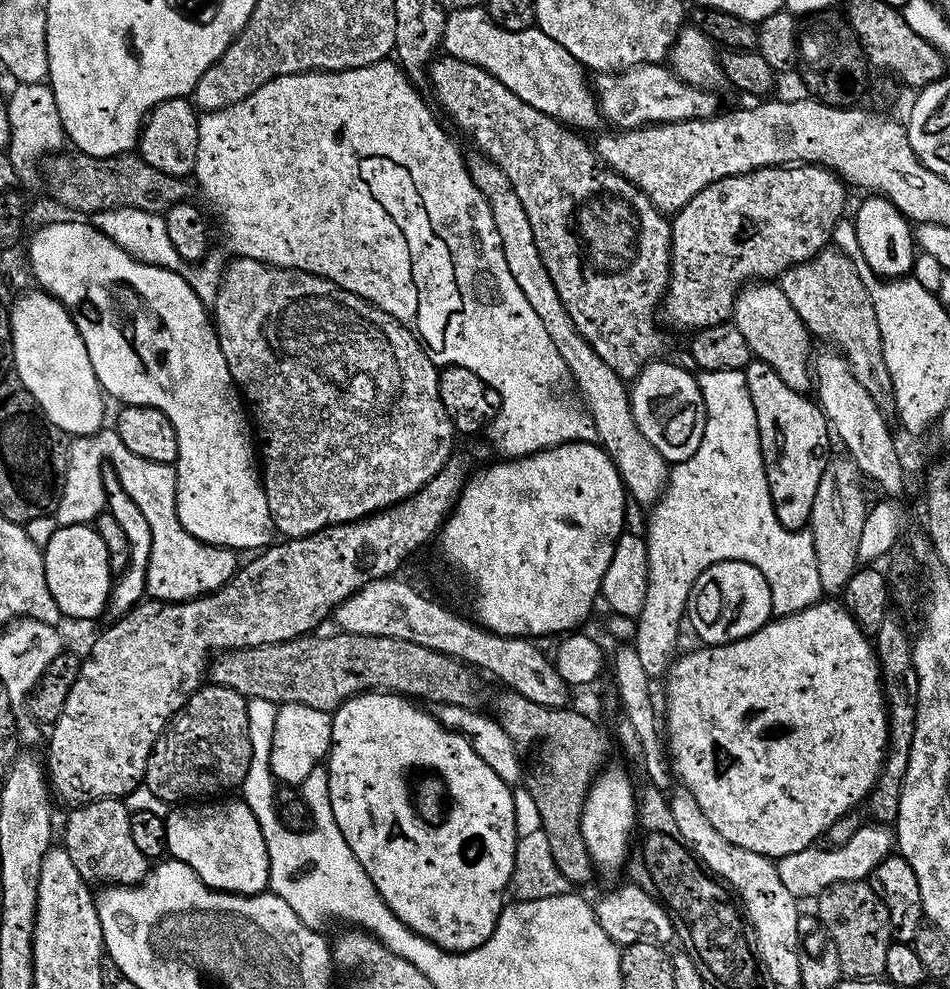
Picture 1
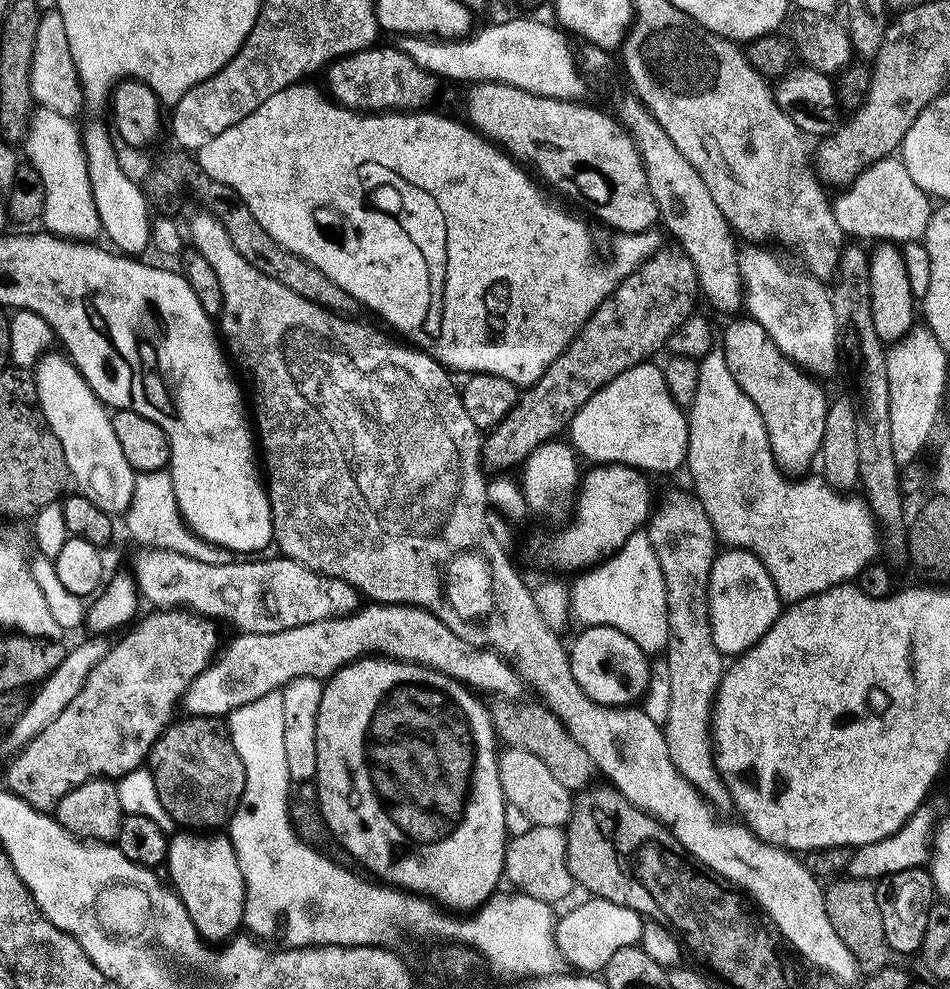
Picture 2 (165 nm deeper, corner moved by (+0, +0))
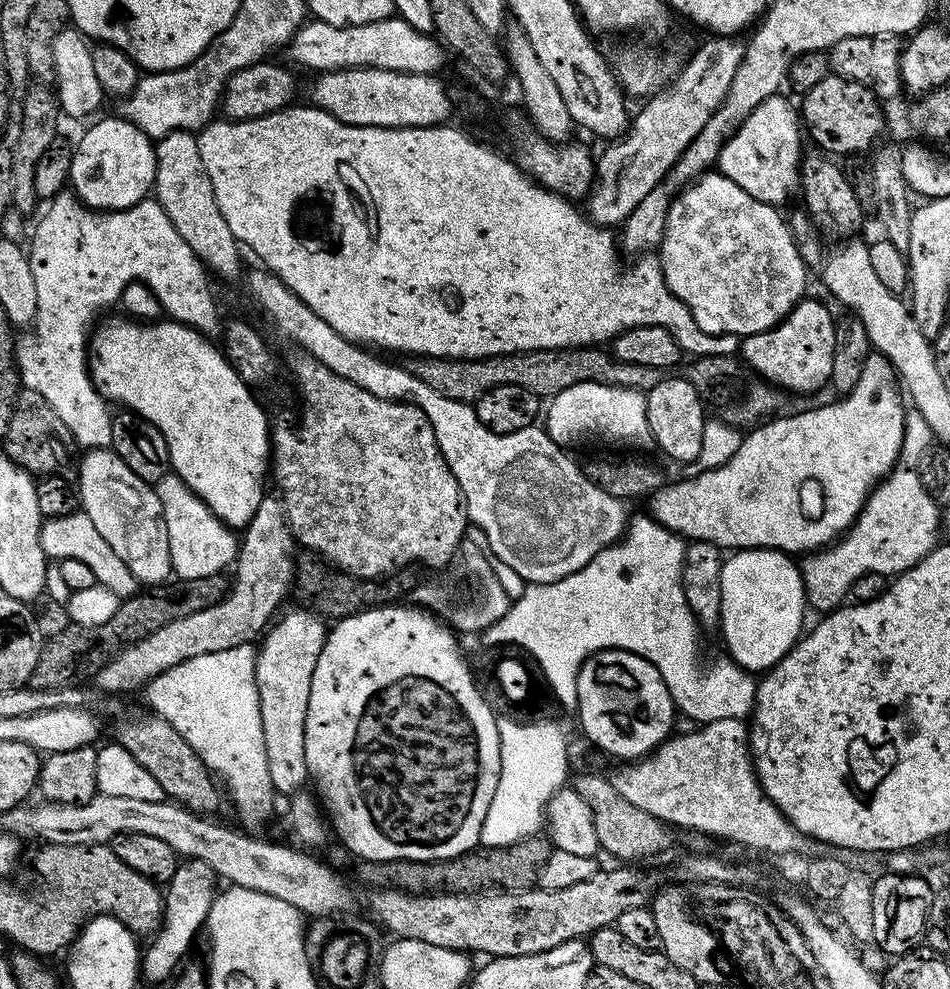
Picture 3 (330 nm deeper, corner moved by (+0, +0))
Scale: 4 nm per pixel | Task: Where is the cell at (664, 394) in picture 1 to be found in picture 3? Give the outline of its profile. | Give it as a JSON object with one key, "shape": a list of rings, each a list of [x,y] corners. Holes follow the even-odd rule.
{"shape":[[[578,383],[551,397],[544,410],[544,429],[563,448],[592,436],[628,448],[652,448],[654,435],[647,418],[646,395],[640,389],[604,383]]]}

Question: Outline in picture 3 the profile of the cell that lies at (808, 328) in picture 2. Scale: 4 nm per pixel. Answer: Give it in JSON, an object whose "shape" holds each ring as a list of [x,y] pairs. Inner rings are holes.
{"shape":[[[704,174],[699,179],[695,179],[669,203],[664,228],[664,240],[661,241],[658,247],[660,267],[664,269],[664,280],[667,282],[669,290],[675,294],[677,300],[681,300],[691,310],[692,317],[696,319],[700,328],[707,332],[727,334],[737,338],[753,336],[759,332],[770,330],[775,324],[786,319],[794,305],[800,303],[807,293],[805,290],[808,284],[808,265],[801,257],[799,243],[795,239],[792,241],[792,232],[788,229],[787,222],[776,213],[779,211],[773,205],[756,201],[750,194],[746,194],[741,186],[735,185],[726,176],[721,174],[712,175]]]}

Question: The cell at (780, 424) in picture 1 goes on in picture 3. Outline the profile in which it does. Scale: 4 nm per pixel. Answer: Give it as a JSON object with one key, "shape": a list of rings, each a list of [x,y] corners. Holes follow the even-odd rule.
{"shape":[[[804,298],[800,303],[794,305],[786,319],[775,324],[770,330],[743,337],[739,341],[738,352],[747,367],[757,372],[769,384],[775,384],[777,388],[785,393],[816,392],[823,384],[827,385],[831,381],[835,341],[836,320],[834,315],[832,316],[831,310],[820,300]]]}

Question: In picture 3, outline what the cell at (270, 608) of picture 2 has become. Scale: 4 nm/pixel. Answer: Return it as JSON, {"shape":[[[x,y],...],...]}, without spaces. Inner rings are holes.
{"shape":[[[83,510],[71,512],[68,516],[53,516],[45,519],[40,526],[40,541],[45,556],[53,561],[78,558],[78,562],[90,566],[96,582],[106,586],[115,596],[127,598],[136,595],[138,581],[134,578],[130,566],[126,566],[126,562],[114,552],[110,542],[106,542],[106,538],[98,534],[94,522],[90,522],[90,518]]]}

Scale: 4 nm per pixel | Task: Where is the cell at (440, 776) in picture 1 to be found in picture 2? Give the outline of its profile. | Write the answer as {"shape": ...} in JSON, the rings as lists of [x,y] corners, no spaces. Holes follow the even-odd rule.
{"shape":[[[365,658],[347,664],[345,668],[328,677],[322,694],[322,706],[318,706],[318,770],[314,781],[317,796],[315,799],[319,803],[324,820],[336,835],[337,842],[343,846],[349,857],[361,860],[373,872],[373,877],[401,890],[426,896],[456,914],[468,914],[481,908],[499,889],[496,887],[502,884],[504,851],[510,839],[506,826],[506,810],[509,805],[502,794],[502,782],[498,778],[498,737],[492,727],[489,709],[479,699],[483,700],[475,691],[450,679],[446,674],[435,672],[432,668],[423,668],[420,664],[406,664],[402,660]]]}

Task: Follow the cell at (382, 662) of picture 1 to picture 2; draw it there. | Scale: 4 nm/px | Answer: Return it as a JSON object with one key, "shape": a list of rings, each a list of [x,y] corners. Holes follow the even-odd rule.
{"shape":[[[496,698],[491,702],[492,727],[507,747],[521,748],[534,754],[534,758],[542,758],[550,774],[554,774],[554,778],[558,778],[558,782],[562,782],[562,786],[566,786],[573,794],[587,789],[593,783],[592,775],[597,775],[598,772],[596,763],[590,758],[590,754],[586,754],[586,750],[582,750],[582,746],[578,746],[578,742],[574,742],[564,723],[547,706],[540,702],[524,704],[525,702],[503,698]]]}

